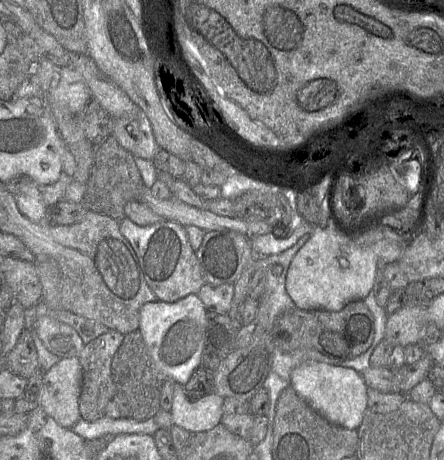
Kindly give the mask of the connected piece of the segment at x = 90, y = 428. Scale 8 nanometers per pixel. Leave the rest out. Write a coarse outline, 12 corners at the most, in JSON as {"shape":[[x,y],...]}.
{"shape":[[102,416],[71,430],[85,441],[108,443],[120,434],[153,436],[154,419]]}

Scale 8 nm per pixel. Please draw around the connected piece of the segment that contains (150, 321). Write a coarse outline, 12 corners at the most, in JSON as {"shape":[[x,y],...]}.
{"shape":[[195,294],[140,308],[156,369],[184,386],[200,367],[206,310]]}

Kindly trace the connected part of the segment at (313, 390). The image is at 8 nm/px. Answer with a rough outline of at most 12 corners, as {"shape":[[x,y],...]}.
{"shape":[[305,361],[289,386],[330,423],[357,430],[362,375]]}

